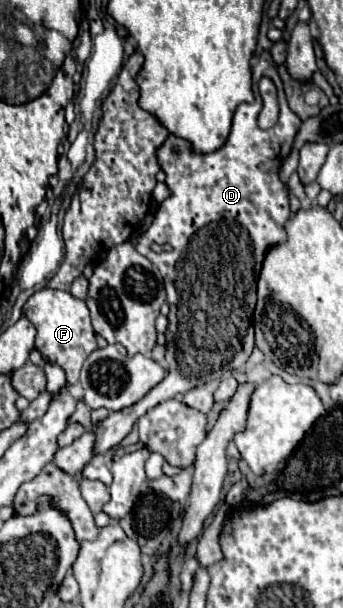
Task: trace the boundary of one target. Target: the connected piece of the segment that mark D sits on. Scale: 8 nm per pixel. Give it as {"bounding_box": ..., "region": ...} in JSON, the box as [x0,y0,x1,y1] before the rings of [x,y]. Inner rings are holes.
{"bounding_box":[93,51,301,455],"region":[[[263,51],[253,65],[253,91],[255,101],[243,103],[237,107],[233,115],[233,127],[223,147],[219,147],[213,153],[197,153],[193,151],[191,143],[169,135],[165,143],[157,149],[157,163],[161,163],[161,169],[167,173],[167,187],[171,191],[171,197],[167,197],[151,223],[151,227],[139,237],[137,249],[143,253],[163,275],[165,289],[167,289],[167,301],[171,305],[169,313],[169,327],[167,327],[167,377],[145,395],[139,403],[133,407],[127,407],[125,411],[109,413],[107,419],[101,421],[99,429],[95,431],[95,447],[93,453],[101,455],[109,451],[111,447],[119,445],[125,435],[131,431],[135,421],[151,407],[159,405],[161,401],[173,399],[181,393],[191,391],[197,385],[203,385],[211,379],[229,377],[233,369],[239,369],[247,363],[251,351],[253,351],[253,309],[255,309],[255,291],[257,291],[257,271],[261,271],[263,259],[269,251],[269,247],[275,247],[285,241],[285,223],[291,217],[289,211],[289,195],[285,191],[285,185],[279,177],[279,169],[283,163],[283,157],[289,155],[293,139],[301,127],[301,119],[289,109],[283,83],[277,75],[277,67],[271,59],[269,51]],[[267,75],[277,85],[277,99],[279,99],[279,119],[271,129],[259,129],[257,115],[263,107],[263,101],[257,91],[259,79]],[[151,243],[165,243],[171,247],[171,251],[153,253],[149,249]]]}

